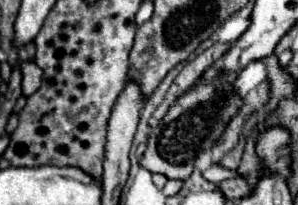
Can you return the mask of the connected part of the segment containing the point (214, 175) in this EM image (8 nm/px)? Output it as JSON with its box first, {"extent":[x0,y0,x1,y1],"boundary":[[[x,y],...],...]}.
{"extent":[204,164,242,184],"boundary":[[[218,164],[210,166],[208,170],[204,170],[204,178],[210,180],[210,182],[214,182],[214,184],[220,184],[220,182],[224,182],[224,180],[228,180],[228,178],[236,178],[236,176],[242,176],[242,174],[236,172],[236,170],[222,168],[222,166],[218,166]]]}

